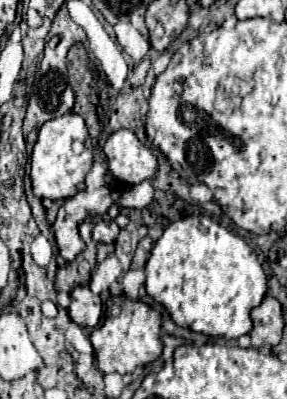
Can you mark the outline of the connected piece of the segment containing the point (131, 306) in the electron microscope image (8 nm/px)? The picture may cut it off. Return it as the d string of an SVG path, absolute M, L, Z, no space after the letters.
M124 295L112 297L106 303L106 319L90 335L96 367L100 373L134 373L136 367L144 367L156 361L162 353L160 341L160 313L142 301L130 301Z

